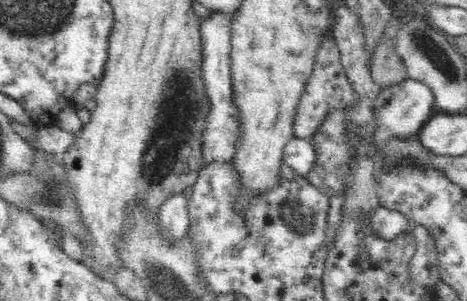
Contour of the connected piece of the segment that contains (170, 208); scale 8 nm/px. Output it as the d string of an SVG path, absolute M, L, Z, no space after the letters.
M173 192L160 206L160 217L164 223L166 234L181 238L190 232L190 199L185 192Z

